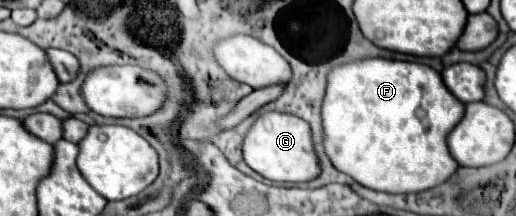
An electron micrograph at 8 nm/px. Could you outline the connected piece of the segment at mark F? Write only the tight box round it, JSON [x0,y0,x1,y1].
[322,57,464,193]

